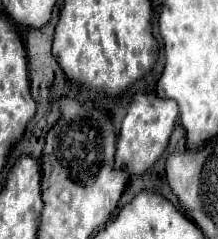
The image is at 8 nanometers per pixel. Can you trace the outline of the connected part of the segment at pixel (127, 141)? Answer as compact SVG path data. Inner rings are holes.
M137 93L121 125L117 153L115 153L115 167L127 171L129 175L143 175L147 169L151 169L167 149L177 117L179 117L179 109L175 101L161 99L151 93Z

